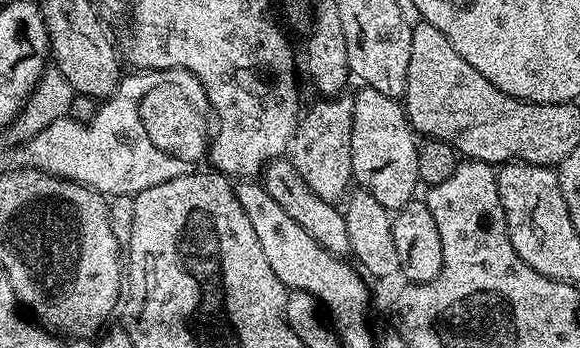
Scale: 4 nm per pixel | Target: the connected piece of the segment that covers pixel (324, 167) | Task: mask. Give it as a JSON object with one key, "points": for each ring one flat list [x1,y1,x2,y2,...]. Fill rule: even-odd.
{"points":[[342,94,332,98,321,98,318,101,310,112,308,109,298,119,297,133,293,135,291,145,291,163,310,192,314,192,320,200,337,202,341,195,344,197,350,191,349,184,351,185,353,180,351,166,353,96]]}

